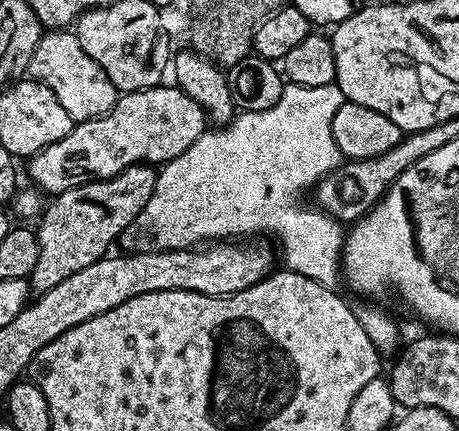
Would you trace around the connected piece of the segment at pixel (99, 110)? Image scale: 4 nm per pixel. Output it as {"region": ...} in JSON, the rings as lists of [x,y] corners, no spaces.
{"region":[[[46,31],[43,32],[40,43],[36,43],[36,51],[32,55],[29,76],[36,81],[43,81],[60,99],[60,107],[68,111],[74,122],[96,119],[104,115],[119,99],[120,91],[104,75],[100,63],[92,59],[80,47],[80,39],[73,31]]]}

